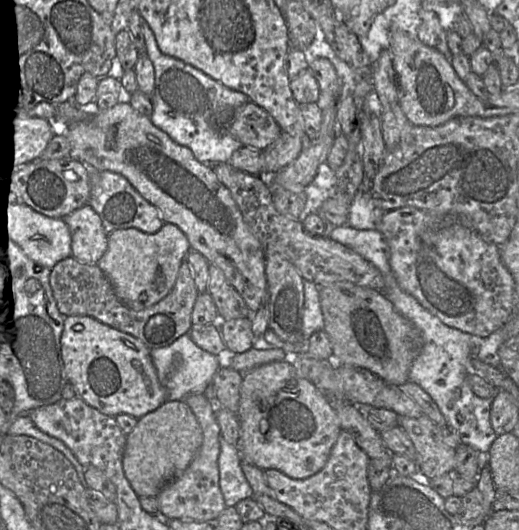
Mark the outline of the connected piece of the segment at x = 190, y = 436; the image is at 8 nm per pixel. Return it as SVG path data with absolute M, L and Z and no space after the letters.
M184 400L165 401L154 411L137 420L133 430L126 435L123 453L123 471L132 489L139 497L157 497L161 489L180 476L189 466L202 444L202 430Z

